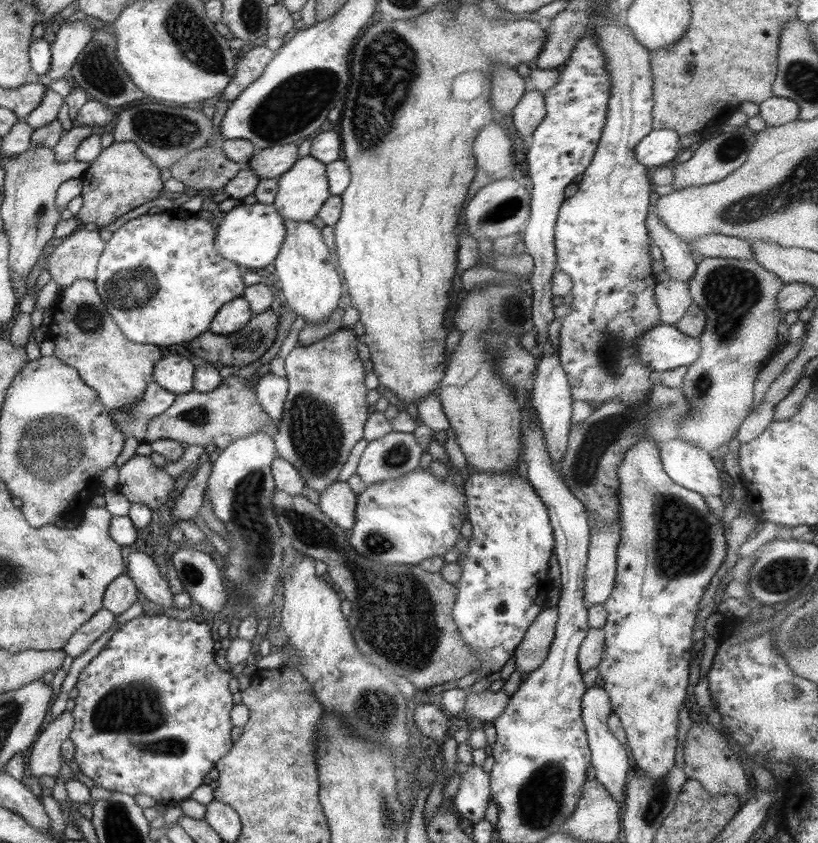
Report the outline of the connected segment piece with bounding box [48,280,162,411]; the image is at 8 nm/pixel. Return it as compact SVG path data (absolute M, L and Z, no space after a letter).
M78 280L61 289L61 296L54 304L51 315L48 327L49 338L56 345L54 356L78 371L80 378L98 393L100 402L108 411L125 407L139 399L146 385L153 381L154 365L162 358L161 348L155 345L136 344L124 336L113 316L106 310L95 281Z

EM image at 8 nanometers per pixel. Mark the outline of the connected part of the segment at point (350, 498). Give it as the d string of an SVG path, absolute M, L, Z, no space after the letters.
M346 481L333 482L321 493L318 506L345 531L356 522L357 494Z

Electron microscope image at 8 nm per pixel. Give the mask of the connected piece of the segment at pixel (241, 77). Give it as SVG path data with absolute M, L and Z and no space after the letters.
M257 46L250 49L237 63L234 79L222 92L217 100L222 99L226 103L232 103L241 92L246 90L264 73L266 65L273 60L277 51L265 46Z

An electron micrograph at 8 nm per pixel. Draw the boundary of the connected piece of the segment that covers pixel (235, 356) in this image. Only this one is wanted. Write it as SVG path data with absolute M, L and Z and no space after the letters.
M270 309L262 314L253 315L244 328L230 333L227 336L217 335L209 330L203 332L200 336L193 338L192 342L188 342L186 348L188 348L196 358L201 358L204 362L215 365L217 368L232 366L238 369L251 362L256 362L256 360L262 358L262 356L272 348L274 342L276 342L276 336L278 336L279 317L280 312L275 313Z

